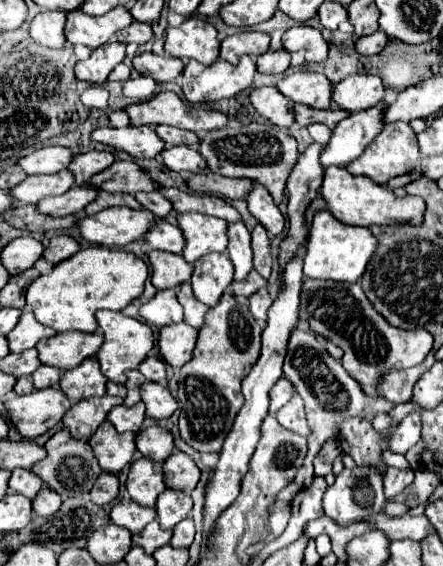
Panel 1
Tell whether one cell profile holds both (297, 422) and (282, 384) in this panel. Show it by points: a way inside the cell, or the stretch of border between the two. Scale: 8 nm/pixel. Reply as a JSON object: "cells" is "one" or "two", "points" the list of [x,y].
{"cells":"two","points":[[276,416],[276,414],[278,414],[279,412],[279,409],[281,409],[281,407],[284,407],[293,398],[295,392]]}

